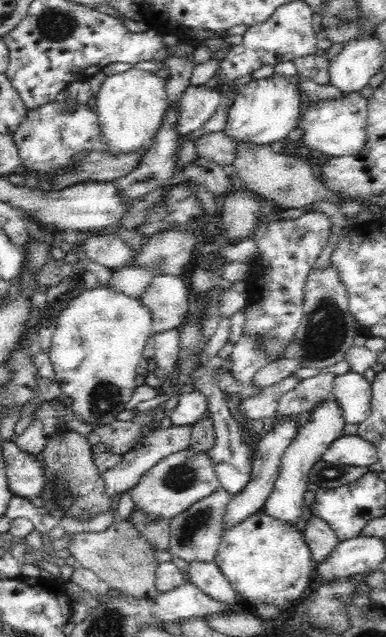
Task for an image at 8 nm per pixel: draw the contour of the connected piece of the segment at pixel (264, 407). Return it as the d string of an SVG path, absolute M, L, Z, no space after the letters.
M293 375L283 378L279 382L265 387L260 394L245 399L241 404L233 407L235 414L241 414L252 420L263 420L263 418L274 419L276 416L277 402L279 398L293 390L299 379Z

